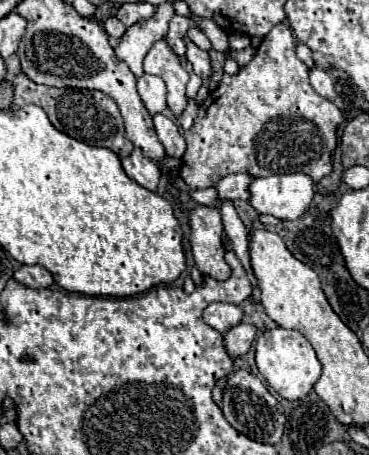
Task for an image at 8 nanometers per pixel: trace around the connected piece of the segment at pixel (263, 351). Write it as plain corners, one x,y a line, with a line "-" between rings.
274,328
266,330
256,340
256,366
266,382
286,400
298,400
306,396
322,374
322,366
316,358
314,348
298,330

